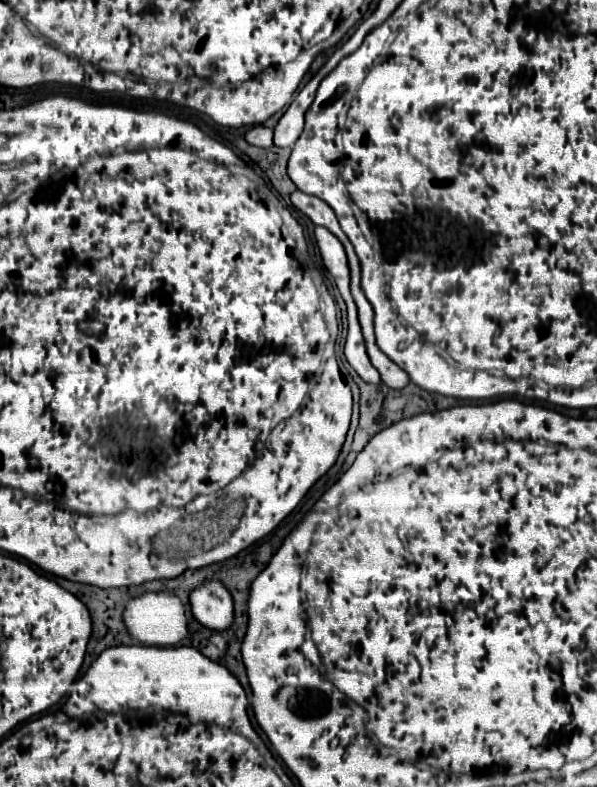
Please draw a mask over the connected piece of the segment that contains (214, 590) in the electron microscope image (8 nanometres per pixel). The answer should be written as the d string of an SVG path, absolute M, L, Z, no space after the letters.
M205 579L189 593L191 615L197 623L213 631L225 631L233 625L235 607L231 591L217 579Z

